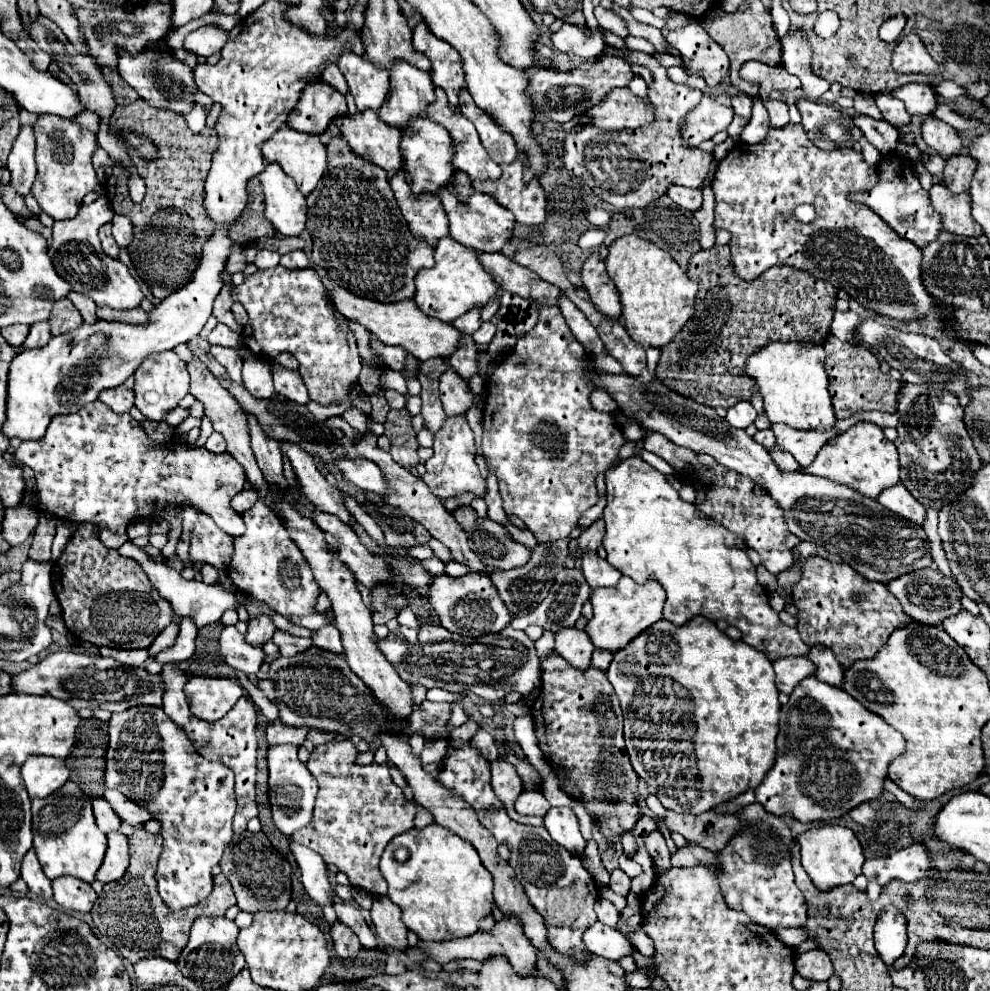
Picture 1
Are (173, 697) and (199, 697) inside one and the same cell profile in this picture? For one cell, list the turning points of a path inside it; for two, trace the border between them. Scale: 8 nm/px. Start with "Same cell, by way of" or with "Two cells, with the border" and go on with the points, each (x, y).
Two cells, with the border (189, 675), (187, 684), (184, 688), (184, 692), (191, 713), (195, 717), (198, 717), (199, 719), (208, 722), (215, 722), (219, 719), (222, 719)

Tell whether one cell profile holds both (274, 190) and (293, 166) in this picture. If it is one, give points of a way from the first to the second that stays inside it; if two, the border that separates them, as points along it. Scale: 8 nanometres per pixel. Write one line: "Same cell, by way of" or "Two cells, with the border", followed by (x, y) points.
Two cells, with the border (266, 164), (278, 163), (281, 169), (295, 180), (297, 189), (306, 196)

